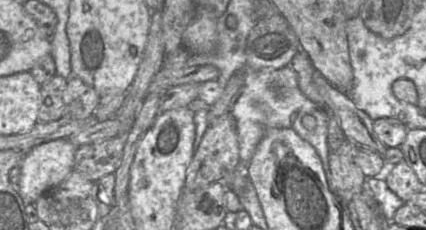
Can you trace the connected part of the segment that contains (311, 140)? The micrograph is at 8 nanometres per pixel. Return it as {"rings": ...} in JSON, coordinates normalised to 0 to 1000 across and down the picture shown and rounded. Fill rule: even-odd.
{"rings":[[[681,287],[660,300],[575,304],[570,378],[540,491],[554,522],[563,639],[561,726],[575,726],[589,696],[606,626],[629,565],[681,557],[739,643],[756,700],[775,826],[782,848],[793,848],[782,813],[782,770],[770,700],[775,665],[768,622],[772,483],[746,461],[707,400],[700,378],[697,322]],[[714,500],[730,500],[742,517],[737,565],[714,557],[709,539]]]}

